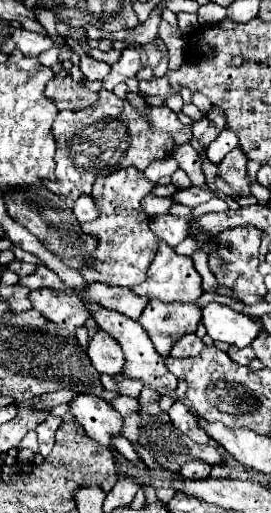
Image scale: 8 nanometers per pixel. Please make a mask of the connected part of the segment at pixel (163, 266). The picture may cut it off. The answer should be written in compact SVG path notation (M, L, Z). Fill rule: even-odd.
M160 243L160 249L148 269L146 281L132 287L136 295L160 299L162 303L194 303L202 293L202 277L194 269L192 257L178 255L172 247Z

